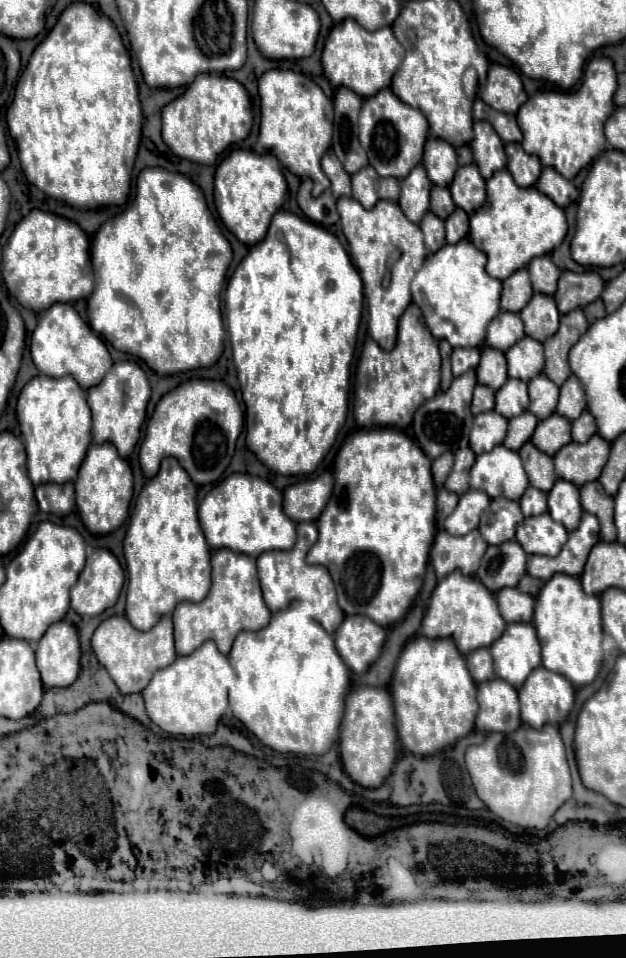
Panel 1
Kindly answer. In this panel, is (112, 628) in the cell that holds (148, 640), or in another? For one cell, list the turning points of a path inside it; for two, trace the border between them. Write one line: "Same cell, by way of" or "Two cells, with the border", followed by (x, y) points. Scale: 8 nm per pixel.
Same cell, by way of (130, 631)

